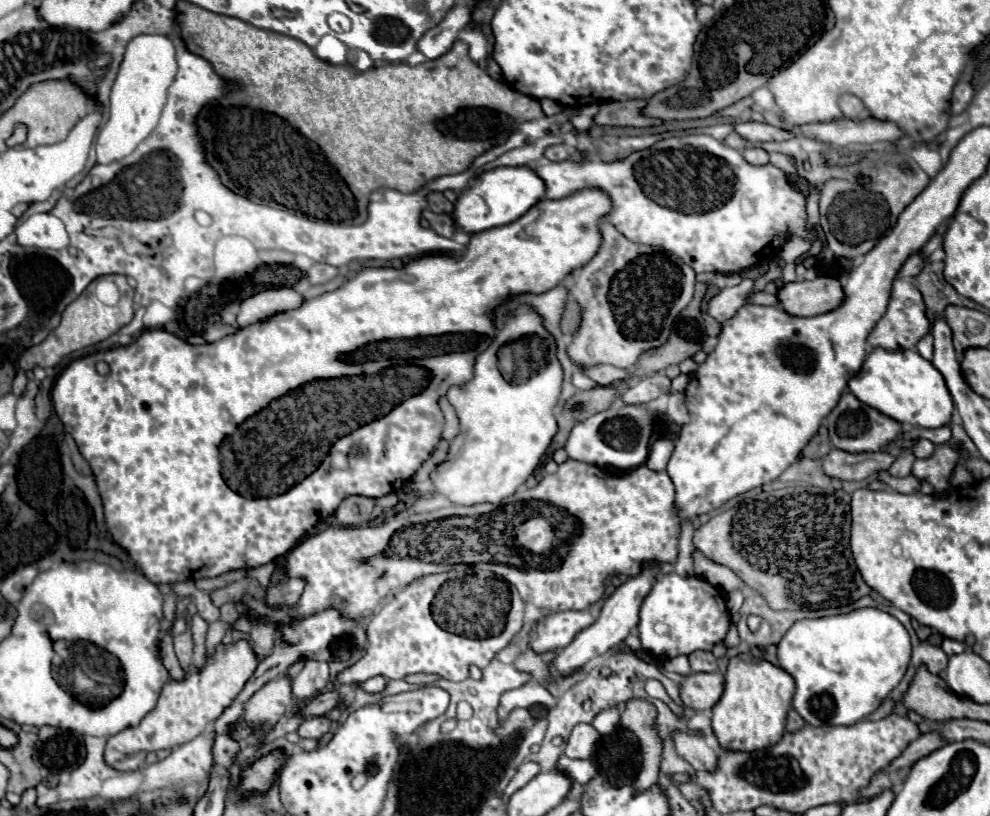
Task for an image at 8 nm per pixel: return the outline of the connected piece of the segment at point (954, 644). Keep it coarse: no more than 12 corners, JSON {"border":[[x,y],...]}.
{"border":[[944,639],[942,649],[946,655],[964,653],[966,643]]}

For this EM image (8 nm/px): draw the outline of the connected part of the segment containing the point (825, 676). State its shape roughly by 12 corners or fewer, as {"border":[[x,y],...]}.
{"border":[[876,607],[778,643],[810,725],[854,725],[902,681],[910,635]]}

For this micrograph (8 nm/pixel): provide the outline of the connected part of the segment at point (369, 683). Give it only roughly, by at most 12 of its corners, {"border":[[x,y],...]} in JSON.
{"border":[[384,675],[358,683],[366,693],[382,693],[388,679]]}

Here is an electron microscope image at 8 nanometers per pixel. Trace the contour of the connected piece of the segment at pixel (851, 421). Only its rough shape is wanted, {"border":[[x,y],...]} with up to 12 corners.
{"border":[[844,393],[824,419],[830,443],[880,451],[900,425]]}

